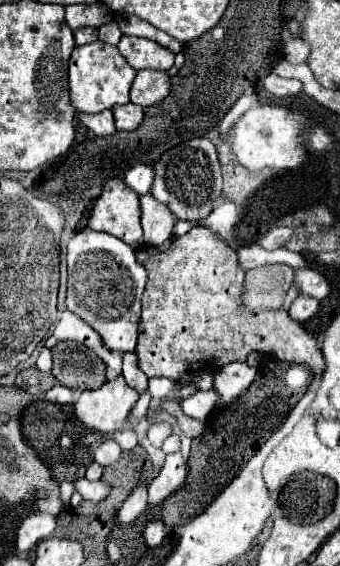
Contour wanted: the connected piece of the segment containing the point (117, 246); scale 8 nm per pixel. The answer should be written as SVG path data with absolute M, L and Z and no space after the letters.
M82 229L70 239L66 307L100 335L102 345L108 347L108 351L122 355L134 351L144 285L146 271L136 261L134 249L124 241L92 229Z

